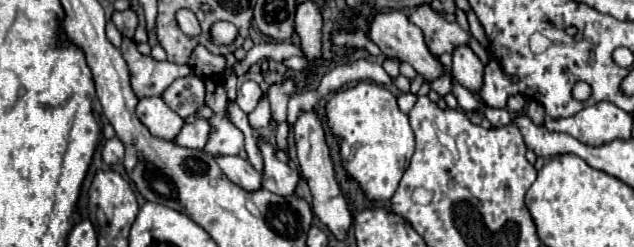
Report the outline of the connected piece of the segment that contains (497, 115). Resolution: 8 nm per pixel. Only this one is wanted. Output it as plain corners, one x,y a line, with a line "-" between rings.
486,107
484,109
484,117
492,123
492,127
496,127
496,129
500,129
500,127
506,127
508,123
510,123
510,113
508,113
508,109
490,109
490,107

